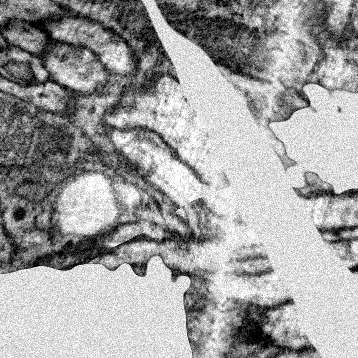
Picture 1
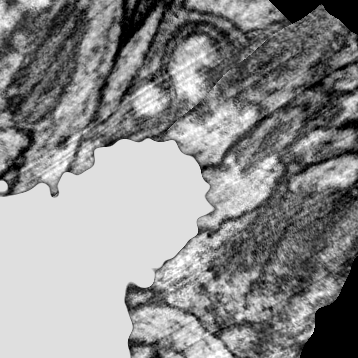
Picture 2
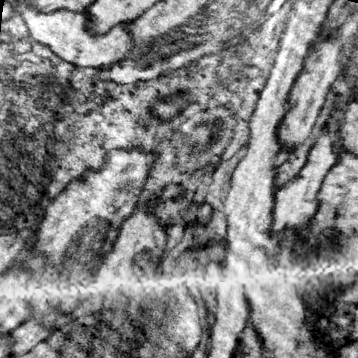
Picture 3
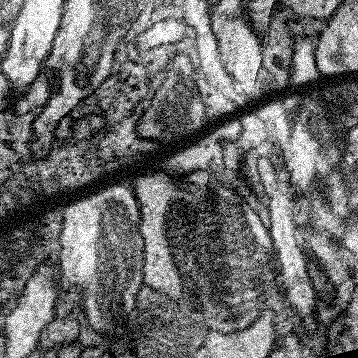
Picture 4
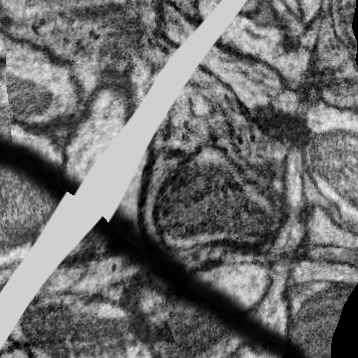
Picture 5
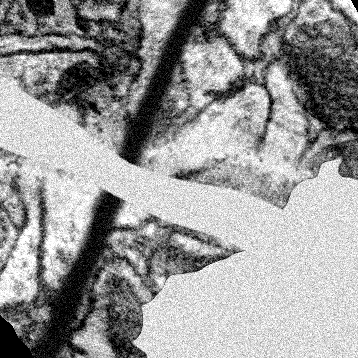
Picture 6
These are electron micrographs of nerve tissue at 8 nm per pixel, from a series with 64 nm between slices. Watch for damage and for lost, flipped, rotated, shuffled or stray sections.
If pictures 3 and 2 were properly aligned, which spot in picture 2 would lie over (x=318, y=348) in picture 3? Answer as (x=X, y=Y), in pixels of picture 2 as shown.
(x=73, y=0)

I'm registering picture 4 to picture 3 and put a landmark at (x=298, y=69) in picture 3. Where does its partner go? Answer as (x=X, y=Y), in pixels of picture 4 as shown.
(x=204, y=2)

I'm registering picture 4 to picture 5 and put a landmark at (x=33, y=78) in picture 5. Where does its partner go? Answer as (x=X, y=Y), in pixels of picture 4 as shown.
(x=93, y=235)

